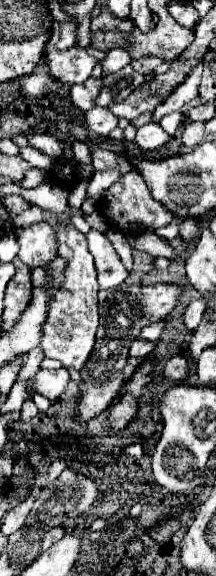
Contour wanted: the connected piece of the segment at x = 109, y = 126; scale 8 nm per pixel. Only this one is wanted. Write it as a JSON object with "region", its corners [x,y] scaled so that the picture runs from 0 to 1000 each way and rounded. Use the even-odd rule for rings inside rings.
{"region":[[[449,184],[394,194],[394,212],[403,222],[449,236],[495,236],[542,219],[542,205],[514,194],[486,194],[486,188],[449,188]]]}

